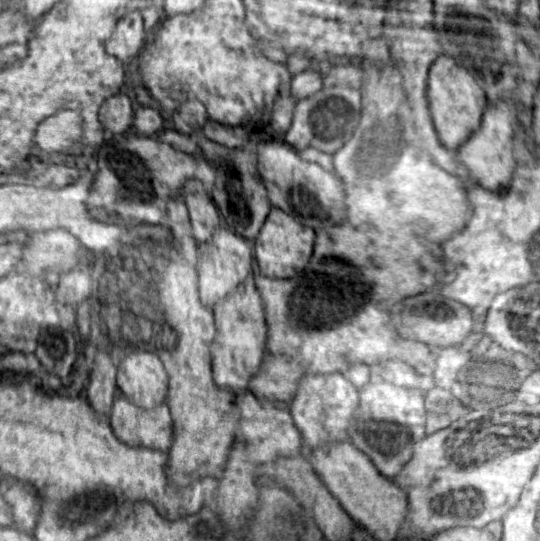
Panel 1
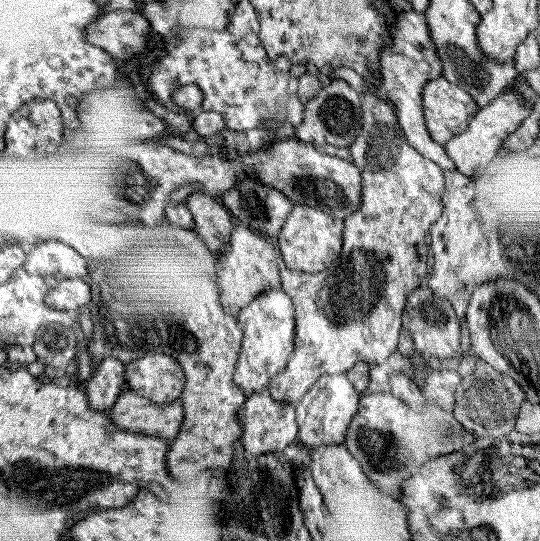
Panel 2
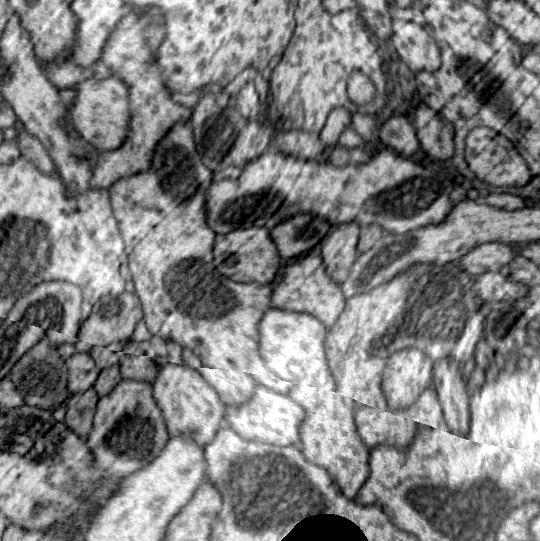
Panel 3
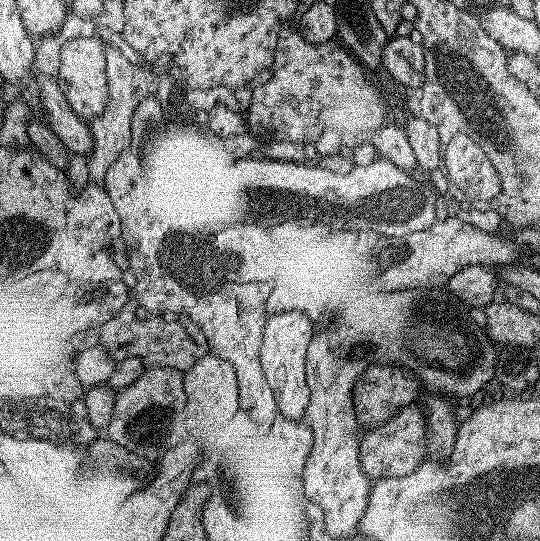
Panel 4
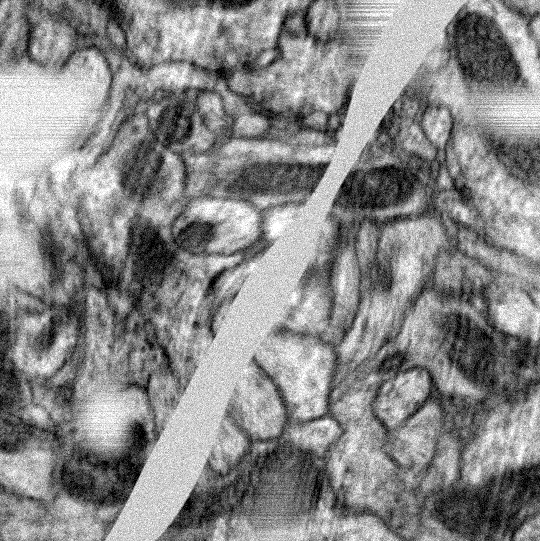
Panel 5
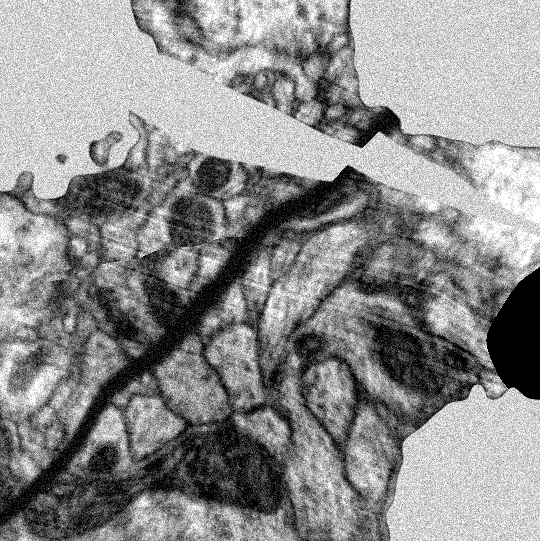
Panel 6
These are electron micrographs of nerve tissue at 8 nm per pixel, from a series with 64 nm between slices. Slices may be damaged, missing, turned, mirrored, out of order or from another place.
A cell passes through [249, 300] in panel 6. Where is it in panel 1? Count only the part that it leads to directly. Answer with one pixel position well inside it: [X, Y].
[203, 216]

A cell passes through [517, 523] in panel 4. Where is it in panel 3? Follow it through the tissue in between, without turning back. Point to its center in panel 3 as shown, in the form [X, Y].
[514, 531]

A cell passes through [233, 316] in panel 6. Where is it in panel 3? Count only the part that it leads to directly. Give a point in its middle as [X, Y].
[305, 291]

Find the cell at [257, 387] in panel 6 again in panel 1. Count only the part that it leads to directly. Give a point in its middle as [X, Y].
[240, 340]

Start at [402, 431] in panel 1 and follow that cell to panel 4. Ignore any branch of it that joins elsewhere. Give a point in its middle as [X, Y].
[148, 419]

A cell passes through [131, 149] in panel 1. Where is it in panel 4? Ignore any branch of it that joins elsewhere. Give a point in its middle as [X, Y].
[386, 199]

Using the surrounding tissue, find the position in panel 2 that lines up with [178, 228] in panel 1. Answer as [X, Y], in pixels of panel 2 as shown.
[179, 229]

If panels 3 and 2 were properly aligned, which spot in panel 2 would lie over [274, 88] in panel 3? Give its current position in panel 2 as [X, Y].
[280, 89]

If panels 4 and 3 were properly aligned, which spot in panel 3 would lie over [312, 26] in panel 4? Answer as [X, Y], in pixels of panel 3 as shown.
[328, 0]

